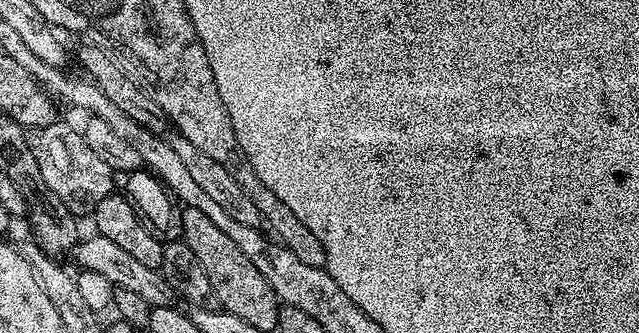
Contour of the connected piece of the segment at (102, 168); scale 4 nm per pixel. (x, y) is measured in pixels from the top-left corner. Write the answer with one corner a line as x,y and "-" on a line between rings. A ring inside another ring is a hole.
62,125
45,126
29,135
32,156
36,156
36,164
40,168
40,176
44,176
44,184
48,184
48,188
52,188
52,192
56,192
56,196
60,196
60,200
64,200
68,209
75,216
83,216
82,214
90,216
93,215
96,204
100,204
100,200
104,200
104,196
115,193
114,178
116,178
116,174
115,171
108,168
108,164
104,164
104,160
100,160
100,156
96,156
96,152
92,152
92,148
88,148
88,144
75,127
73,130
70,126

